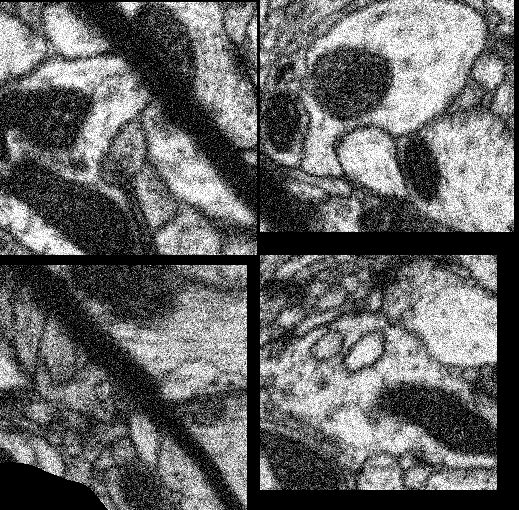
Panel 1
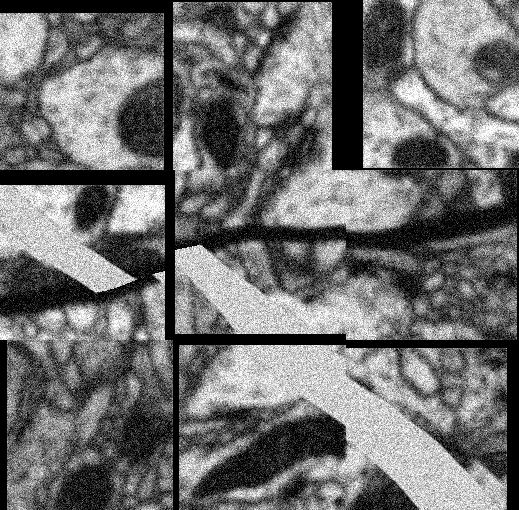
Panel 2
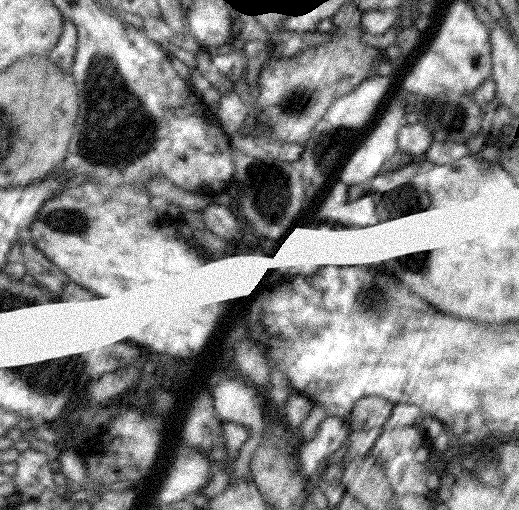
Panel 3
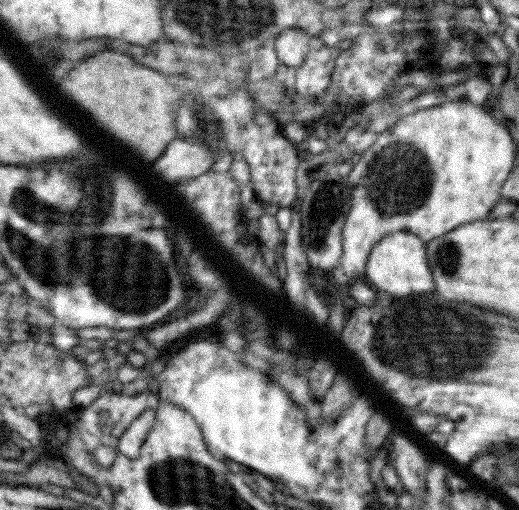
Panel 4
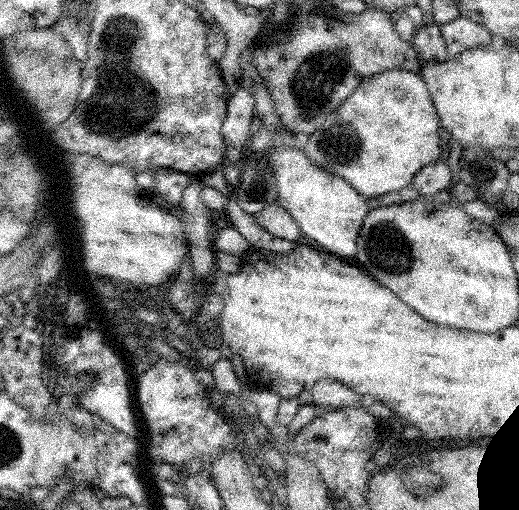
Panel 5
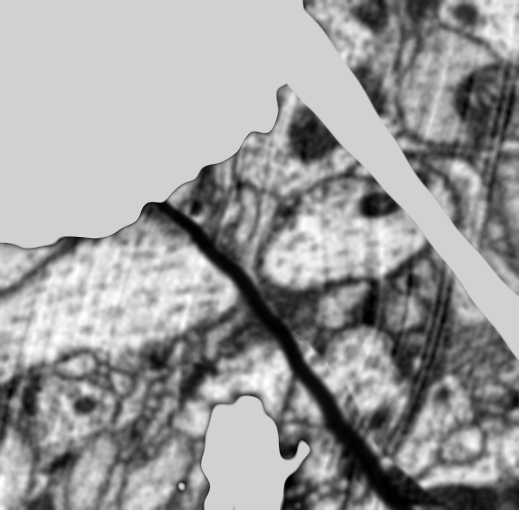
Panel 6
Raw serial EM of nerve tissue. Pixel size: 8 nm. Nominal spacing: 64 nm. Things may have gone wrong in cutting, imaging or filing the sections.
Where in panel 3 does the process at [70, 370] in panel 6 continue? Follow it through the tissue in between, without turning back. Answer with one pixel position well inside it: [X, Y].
[371, 412]

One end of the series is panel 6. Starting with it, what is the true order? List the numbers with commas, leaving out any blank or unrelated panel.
6, 5, 3, 1, 2, 4

